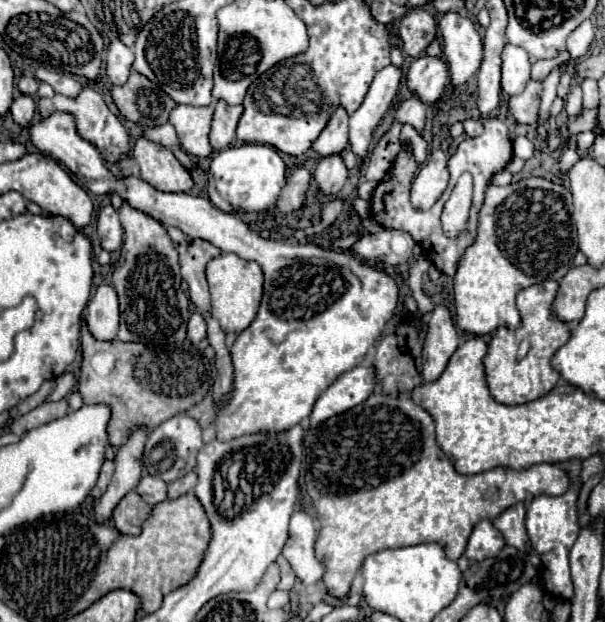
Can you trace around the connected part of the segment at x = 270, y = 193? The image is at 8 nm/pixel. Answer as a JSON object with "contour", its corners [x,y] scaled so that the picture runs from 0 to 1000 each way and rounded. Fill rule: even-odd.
{"contour":[[[390,233],[360,243],[350,252],[347,281],[357,294],[360,310],[387,333],[407,342],[440,339],[456,326],[469,294],[473,294],[473,265],[460,243],[443,233]]]}

